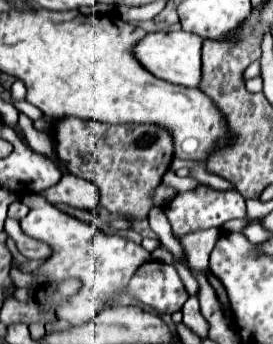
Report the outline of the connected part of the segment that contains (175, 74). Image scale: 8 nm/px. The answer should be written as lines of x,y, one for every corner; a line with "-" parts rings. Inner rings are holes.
158,31
158,33
146,33
134,47
132,55
140,65
150,71
154,77
164,79
168,83
184,85
184,87
196,87
200,83
200,49
202,49
202,37
188,33
188,31

